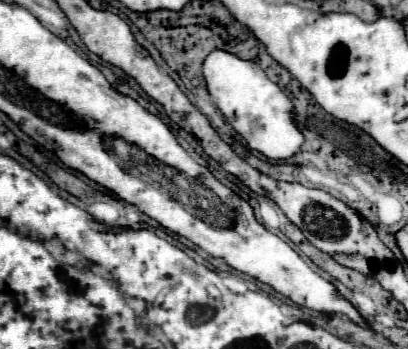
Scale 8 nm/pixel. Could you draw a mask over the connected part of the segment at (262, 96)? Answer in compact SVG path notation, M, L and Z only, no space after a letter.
M214 49L204 59L202 71L212 101L224 113L226 121L246 139L250 149L262 153L270 161L290 159L302 149L304 135L296 125L292 101L280 91L274 81L268 79L258 63L244 61L224 49Z

